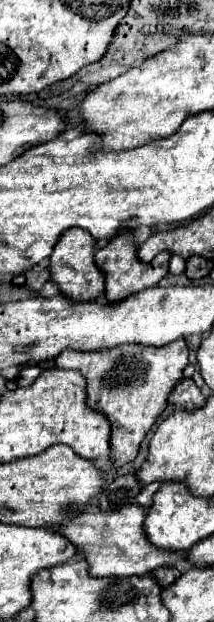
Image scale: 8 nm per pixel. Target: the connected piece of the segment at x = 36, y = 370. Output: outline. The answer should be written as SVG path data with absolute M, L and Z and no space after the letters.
M25 367L25 369L21 369L21 373L19 373L19 385L21 387L27 387L27 385L31 385L37 377L39 377L39 373L43 373L43 369L41 367Z

